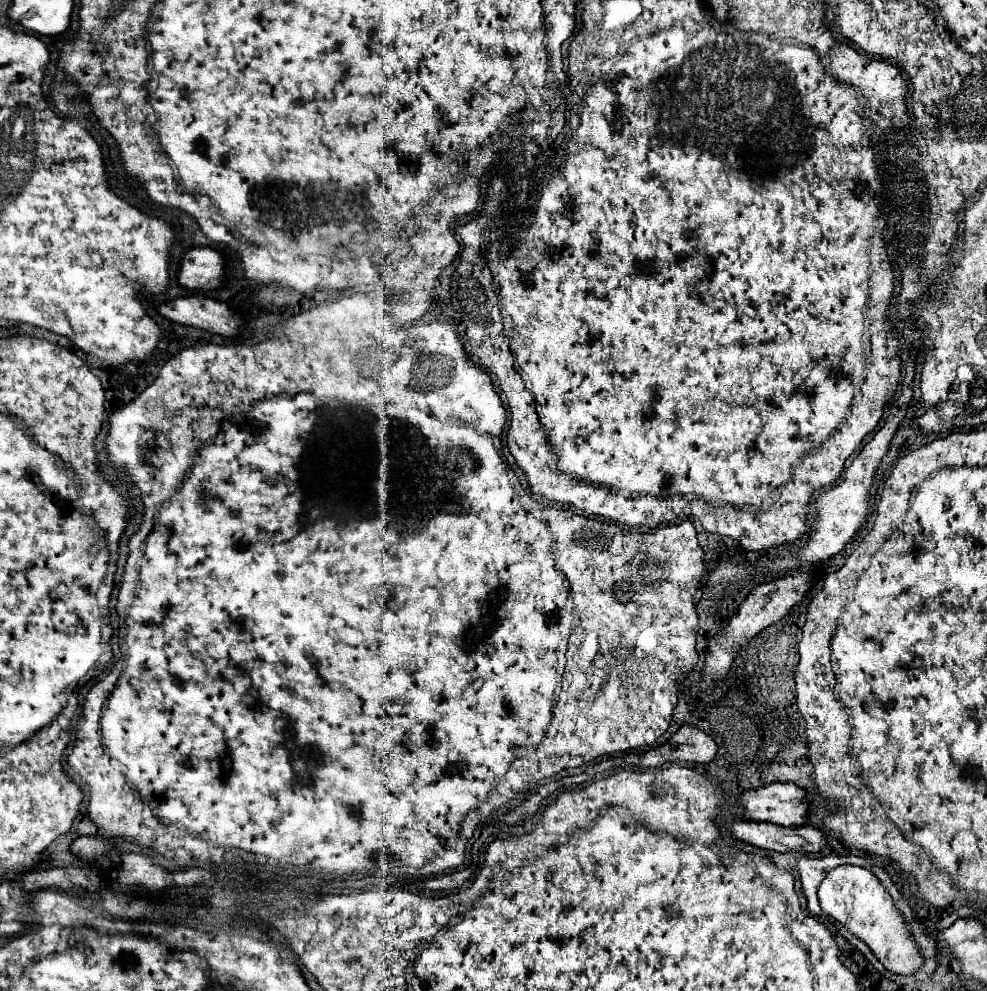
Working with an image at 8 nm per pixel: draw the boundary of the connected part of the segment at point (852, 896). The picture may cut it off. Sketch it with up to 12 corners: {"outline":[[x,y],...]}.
{"outline":[[839,865],[819,905],[887,971],[925,965],[893,897],[869,869]]}

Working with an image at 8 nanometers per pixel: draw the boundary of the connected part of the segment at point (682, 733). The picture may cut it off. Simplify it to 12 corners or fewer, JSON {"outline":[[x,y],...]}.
{"outline":[[683,725],[661,747],[639,755],[647,769],[677,759],[709,763],[717,743]]}

